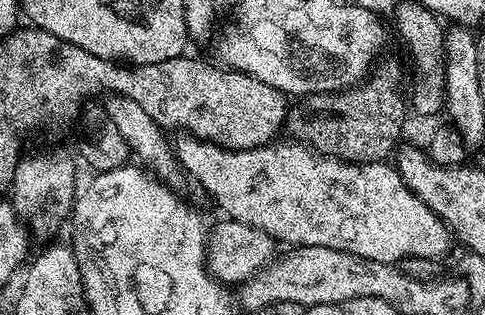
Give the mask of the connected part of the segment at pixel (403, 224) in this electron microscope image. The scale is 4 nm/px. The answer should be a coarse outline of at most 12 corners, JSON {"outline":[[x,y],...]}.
{"outline":[[298,140],[173,149],[228,219],[288,247],[442,259],[386,161]]}

